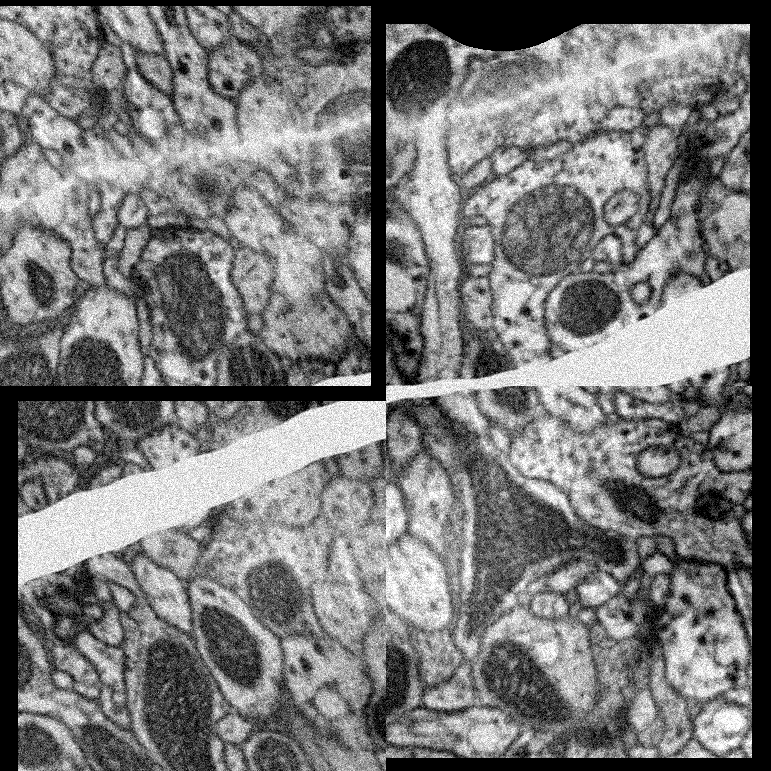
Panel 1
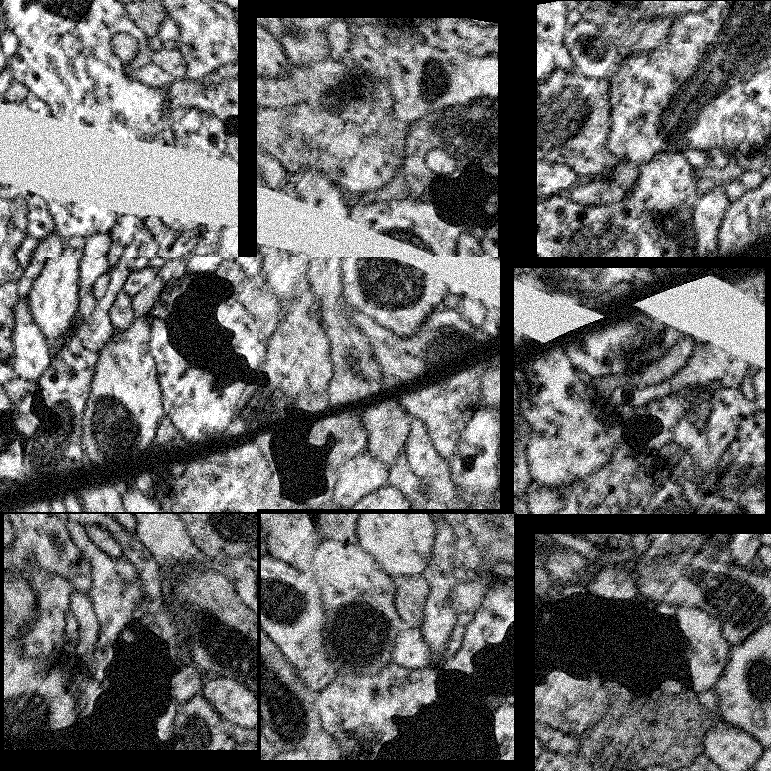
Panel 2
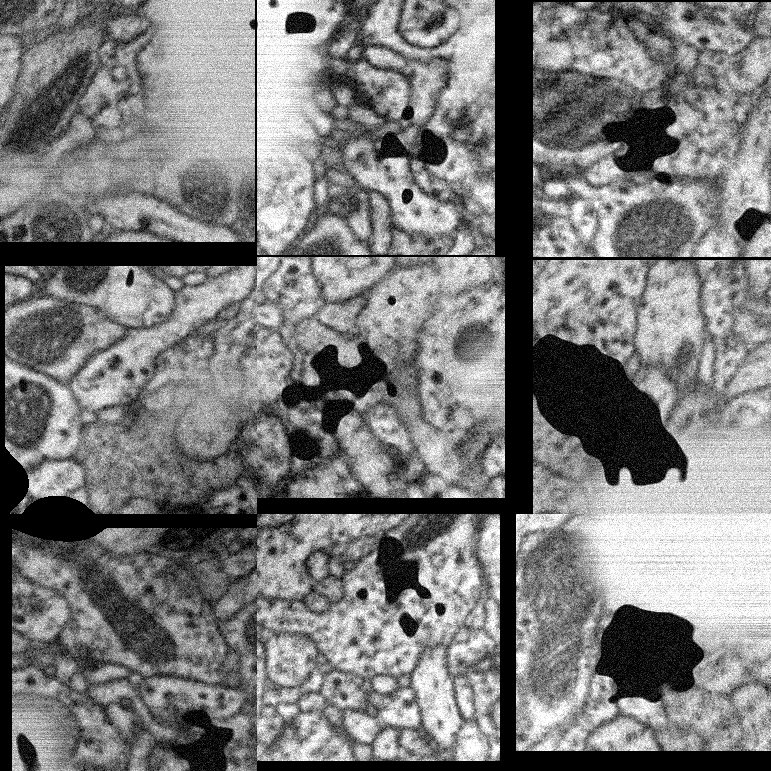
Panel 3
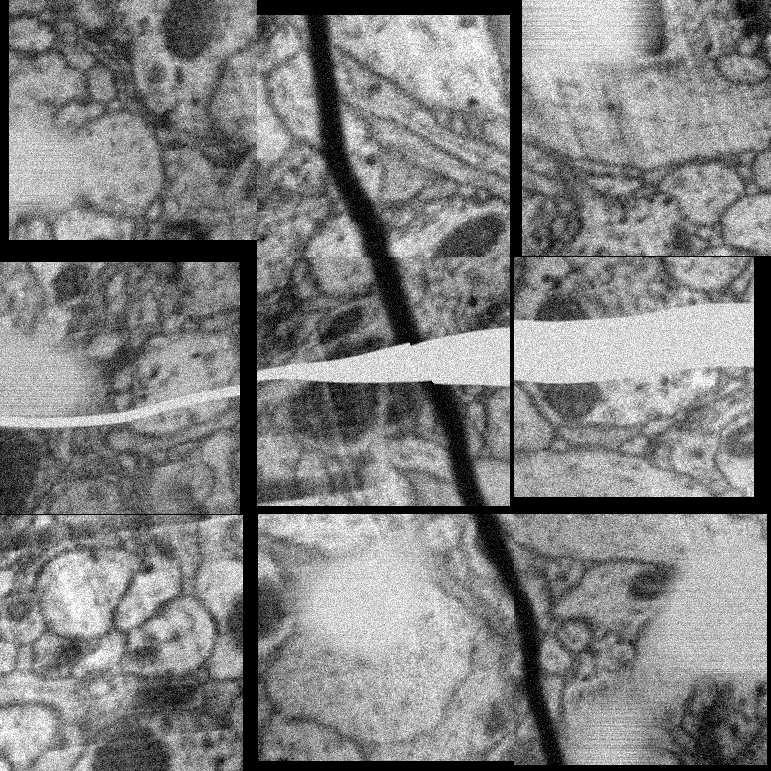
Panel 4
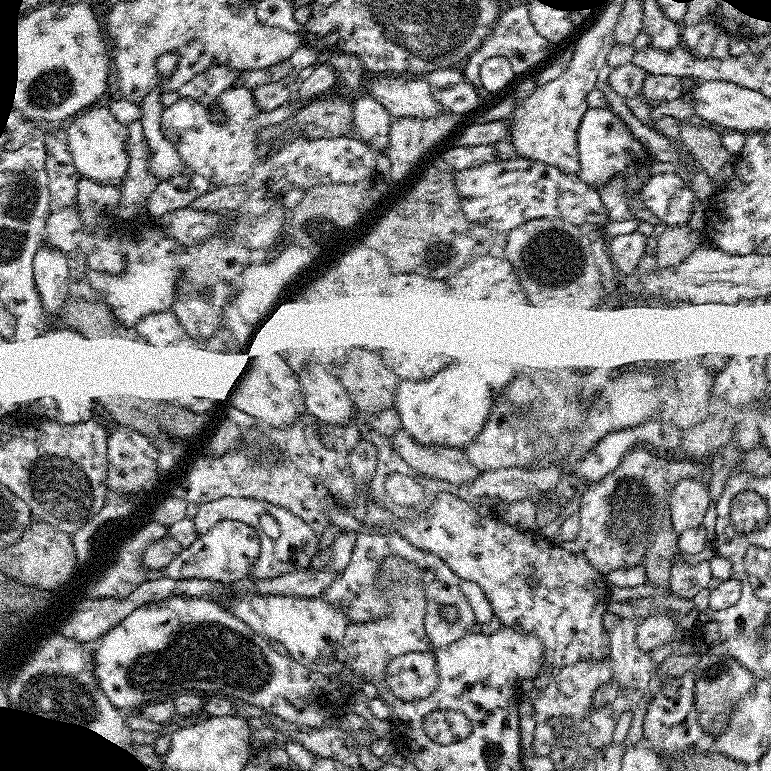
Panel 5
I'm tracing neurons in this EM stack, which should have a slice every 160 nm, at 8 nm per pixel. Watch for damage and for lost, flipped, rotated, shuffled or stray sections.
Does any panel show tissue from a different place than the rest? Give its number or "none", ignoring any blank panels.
4

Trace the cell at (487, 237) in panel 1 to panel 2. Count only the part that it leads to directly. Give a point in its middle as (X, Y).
(470, 252)

